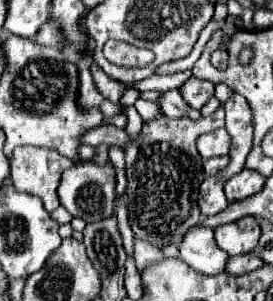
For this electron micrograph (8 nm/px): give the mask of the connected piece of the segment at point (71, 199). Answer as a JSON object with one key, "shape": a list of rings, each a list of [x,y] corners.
{"shape":[[[80,162],[62,174],[62,182],[58,186],[60,204],[74,216],[82,218],[84,222],[98,222],[100,218],[112,218],[114,216],[114,188],[116,188],[116,168],[112,162],[106,162],[104,166],[96,162]]]}

